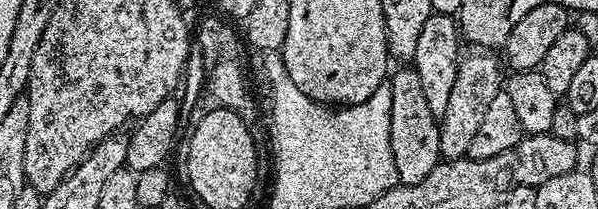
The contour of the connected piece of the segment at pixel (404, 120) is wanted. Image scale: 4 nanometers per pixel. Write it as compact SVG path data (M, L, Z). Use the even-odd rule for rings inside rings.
M401 65L397 72L388 76L391 85L391 157L395 157L395 173L400 182L419 185L435 165L442 162L439 149L438 116L431 113L423 94L419 73L411 65Z

